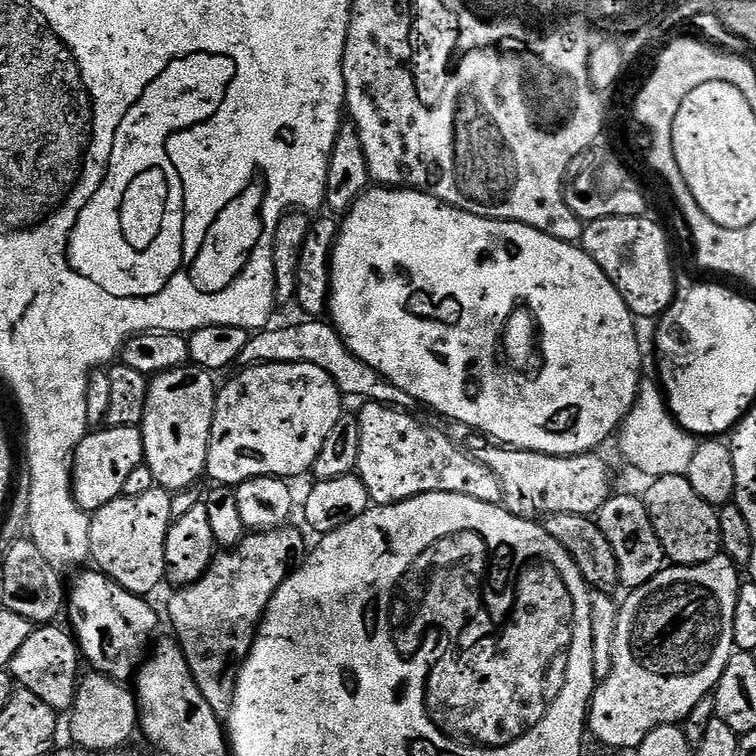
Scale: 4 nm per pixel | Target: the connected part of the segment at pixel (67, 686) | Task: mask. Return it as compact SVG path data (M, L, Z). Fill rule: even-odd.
M40 626L22 642L22 650L14 654L10 671L12 679L23 691L38 694L46 706L50 706L57 714L64 714L75 702L78 681L81 679L80 664L82 657L79 647L71 633L64 632L57 626Z

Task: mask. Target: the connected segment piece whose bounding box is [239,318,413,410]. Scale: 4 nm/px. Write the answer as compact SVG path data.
M304 318L301 324L288 324L285 328L269 326L255 334L249 335L246 350L242 350L239 363L244 366L254 364L309 364L326 370L330 378L339 386L345 397L357 396L360 402L386 404L401 410L409 409L413 400L405 391L398 390L383 376L378 374L362 358L358 358L344 344L340 333L331 323L320 318Z

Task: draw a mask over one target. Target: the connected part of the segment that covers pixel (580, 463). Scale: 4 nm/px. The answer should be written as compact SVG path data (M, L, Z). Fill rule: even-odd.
M480 438L477 444L469 446L468 453L480 464L490 469L498 478L501 503L508 512L516 517L535 519L537 515L552 514L578 514L579 516L593 517L599 513L600 508L608 501L614 490L610 470L605 460L596 452L582 455L550 456L538 454L534 451L522 451L519 448L509 448L507 445L487 442L485 439Z

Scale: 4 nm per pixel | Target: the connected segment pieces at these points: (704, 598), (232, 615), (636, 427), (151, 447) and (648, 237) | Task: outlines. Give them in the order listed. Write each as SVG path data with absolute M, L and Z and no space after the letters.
M723 554L710 558L701 564L682 564L679 566L666 566L650 582L646 582L640 588L633 588L627 593L624 604L619 605L620 617L616 627L616 637L612 647L612 669L605 680L599 681L596 686L596 692L592 695L592 702L588 709L588 719L586 728L589 733L592 732L608 748L628 748L634 750L643 742L648 732L653 732L655 728L661 728L664 724L679 725L684 722L694 710L698 702L707 696L713 695L716 691L716 683L722 678L722 670L726 662L730 662L733 651L736 648L734 642L734 610L738 606L738 594L742 577L741 569L728 556Z
M292 527L252 532L233 548L217 551L206 574L198 582L179 589L168 604L174 636L184 651L190 674L219 718L230 714L237 671L252 649L254 633L272 596L293 571L296 552L305 551L303 534Z
M648 380L641 383L635 404L618 430L617 442L625 460L652 480L687 475L698 443L691 433L681 428L673 419L661 387Z
M185 366L182 368L175 368L172 371L157 373L150 381L147 392L147 406L144 411L143 422L140 426L143 434L143 452L145 458L145 467L147 467L152 476L152 481L157 487L163 488L169 493L175 494L187 489L191 489L196 483L194 483L200 476L205 475L208 463L208 446L209 438L212 436L212 424L213 424L213 410L216 408L216 393L217 387L214 386L214 382L211 378L213 376L207 369L198 368L195 366Z
M611 216L589 220L584 224L582 247L598 266L611 278L622 294L633 317L659 318L678 295L676 280L672 277L672 252L664 228L643 216Z

